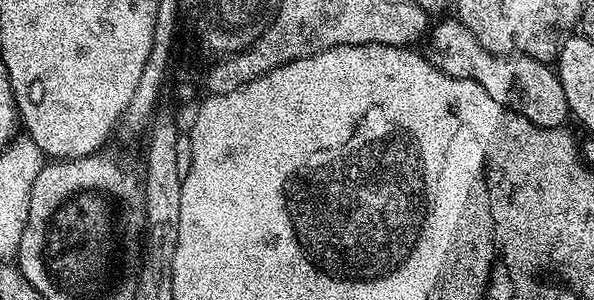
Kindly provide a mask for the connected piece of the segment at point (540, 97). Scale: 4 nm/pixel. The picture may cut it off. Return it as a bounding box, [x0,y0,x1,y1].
[422,18,570,127]

